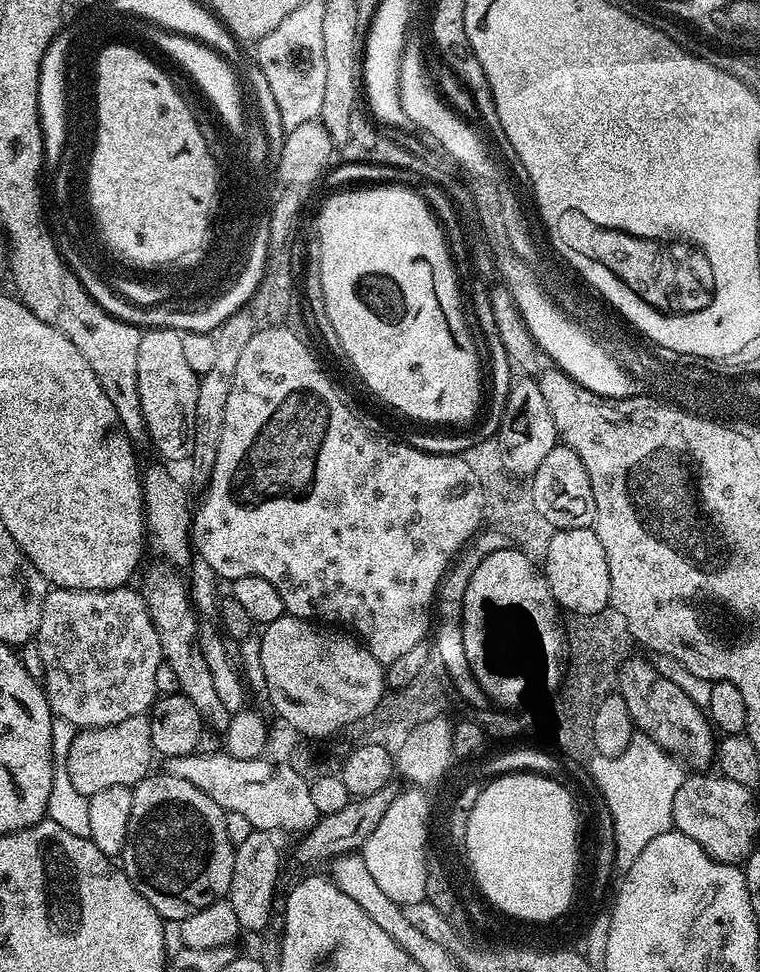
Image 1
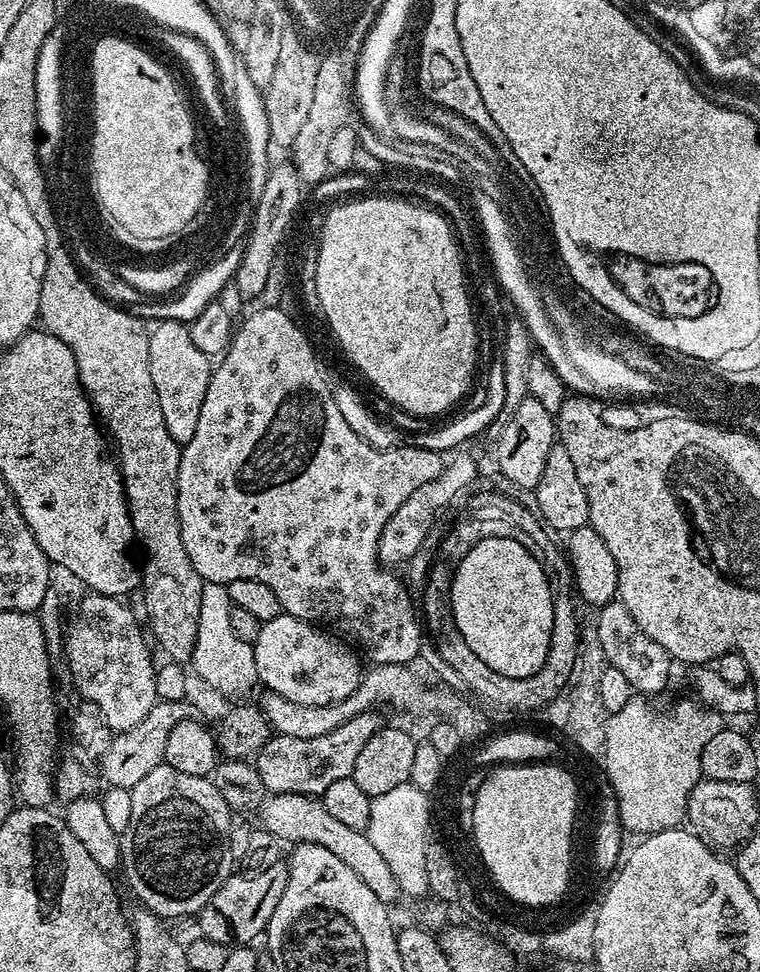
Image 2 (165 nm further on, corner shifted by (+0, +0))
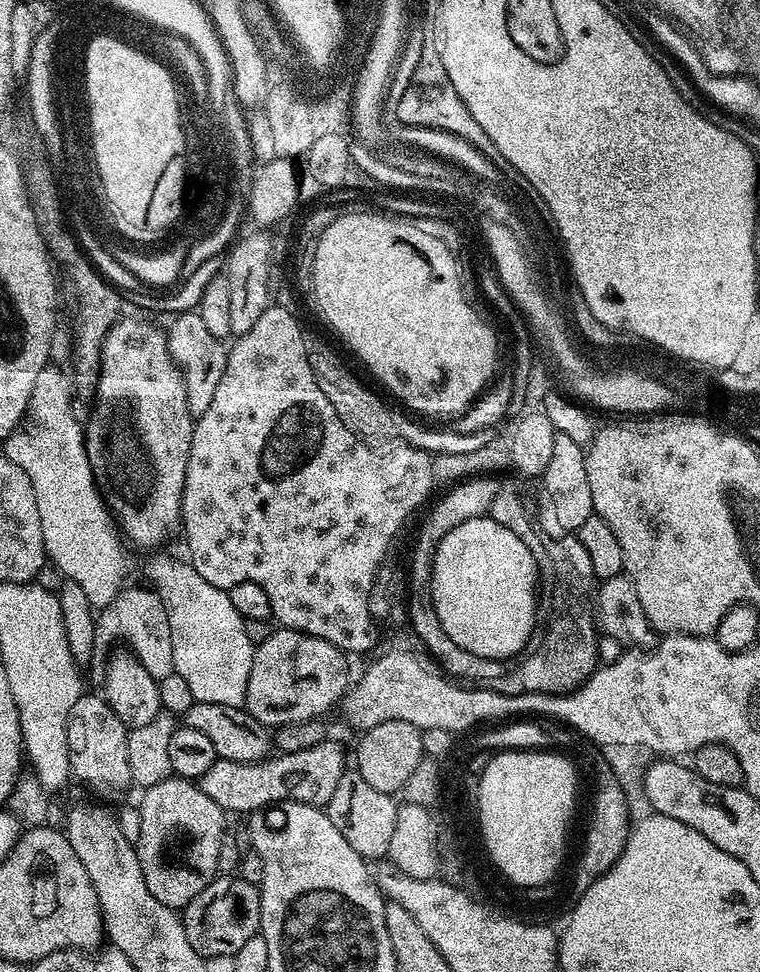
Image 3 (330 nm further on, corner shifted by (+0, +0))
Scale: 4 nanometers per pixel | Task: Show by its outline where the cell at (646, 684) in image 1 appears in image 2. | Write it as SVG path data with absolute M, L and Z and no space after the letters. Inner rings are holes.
M618 598L603 605L597 612L600 613L596 616L594 627L607 666L623 673L633 693L649 694L648 692L662 691L674 667L674 661L668 652L662 650L662 646L658 646L654 638L648 637L642 631L642 626L634 622L630 610L626 610L626 606Z

